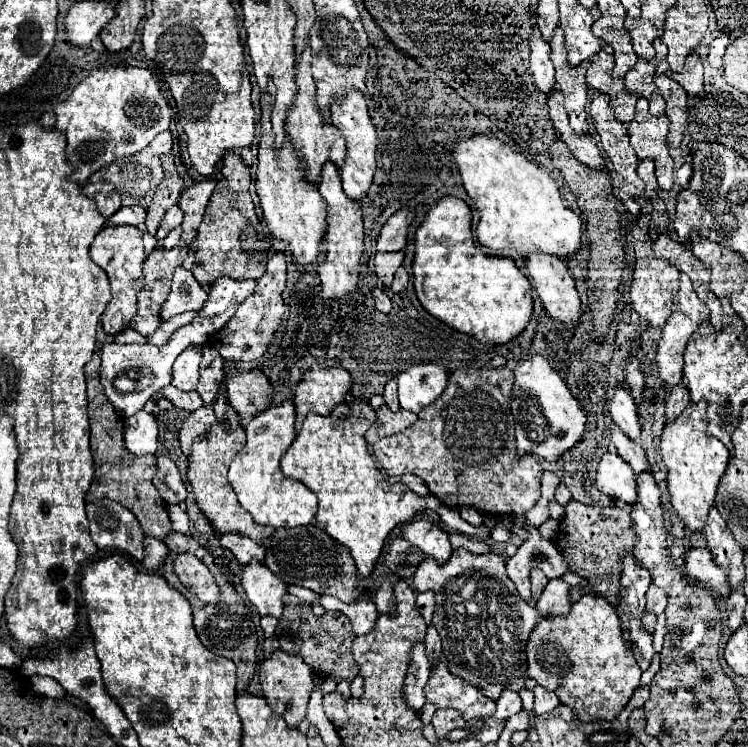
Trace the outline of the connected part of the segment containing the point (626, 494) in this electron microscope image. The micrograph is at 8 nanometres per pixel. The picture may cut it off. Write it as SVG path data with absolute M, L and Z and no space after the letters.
M605 453L601 457L597 465L595 485L607 497L621 499L631 505L637 501L635 473L631 473L631 467L617 453Z

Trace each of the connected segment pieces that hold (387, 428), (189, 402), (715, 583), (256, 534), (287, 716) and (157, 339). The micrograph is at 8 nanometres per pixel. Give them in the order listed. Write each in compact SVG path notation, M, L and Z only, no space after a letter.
M383 405L379 411L377 411L377 419L375 423L369 427L369 431L365 433L365 441L369 445L377 443L379 439L383 437L389 437L389 435L395 435L395 433L401 433L403 429L407 429L411 423L417 421L417 415L415 413L407 413L403 409L399 409L397 413L393 413L387 405Z
M167 385L163 389L159 389L157 393L153 393L151 397L153 401L159 401L159 399L169 399L175 407L181 407L181 409L187 409L187 411L193 411L193 409L199 409L203 405L201 397L197 391L191 391L191 393L183 393L183 391L177 391L173 385Z
M691 549L685 559L685 569L687 569L687 575L699 581L701 585L723 595L731 593L727 571L713 561L709 549Z
M237 417L211 425L211 429L191 445L187 479L189 479L191 487L193 487L193 493L195 493L199 509L203 511L207 521L217 531L221 531L221 533L239 533L239 535L251 537L255 543L263 543L263 539L267 539L275 529L271 529L269 525L267 527L265 525L257 525L253 521L253 517L239 505L239 501L235 497L235 491L231 489L231 485L227 481L229 463L235 457L235 453L239 453L239 449L243 445L245 445L245 441L243 441L243 427L241 427Z
M275 651L259 667L259 679L261 679L263 695L269 703L269 707L275 713L283 715L283 719L289 727L297 727L301 723L301 719L305 717L305 709L307 709L307 701L309 701L311 685L313 685L311 673L313 673L311 667L303 661L301 655L289 655L285 651Z
M183 313L183 315L171 317L171 319L167 319L167 321L161 321L159 327L157 327L157 331L155 331L153 335L149 335L147 341L151 341L153 345L163 345L163 343L171 337L171 333L173 333L175 329L179 329L181 325L191 323L197 315L199 315L199 313Z

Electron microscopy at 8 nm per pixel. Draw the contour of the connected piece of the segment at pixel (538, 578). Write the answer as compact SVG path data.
M533 569L531 571L531 605L535 605L537 603L537 599L539 599L539 595L541 595L541 591L543 591L543 587L547 585L547 577L545 577L545 573L541 571L541 569Z

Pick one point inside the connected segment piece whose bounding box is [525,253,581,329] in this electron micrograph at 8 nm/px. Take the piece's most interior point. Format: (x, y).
(556, 289)

